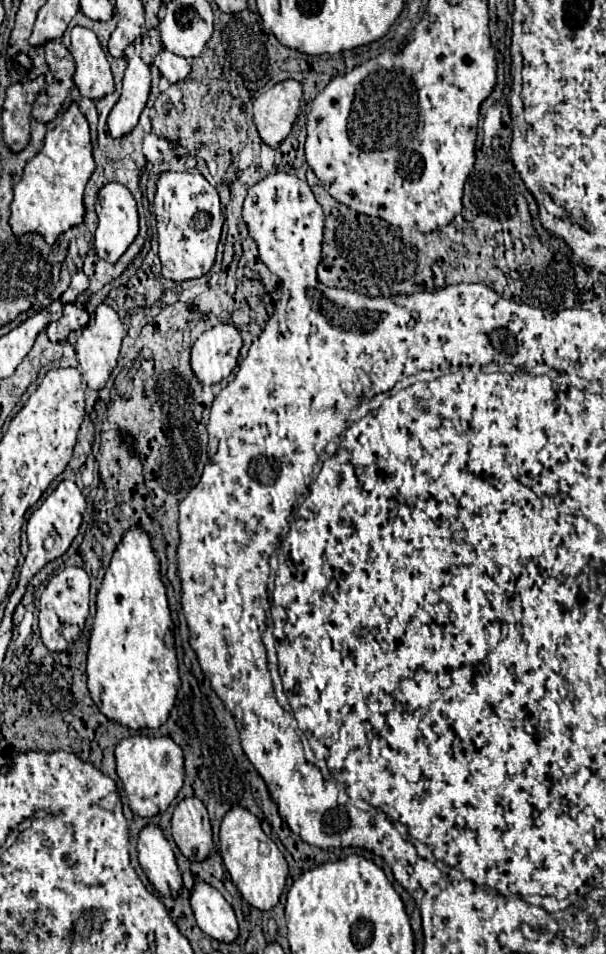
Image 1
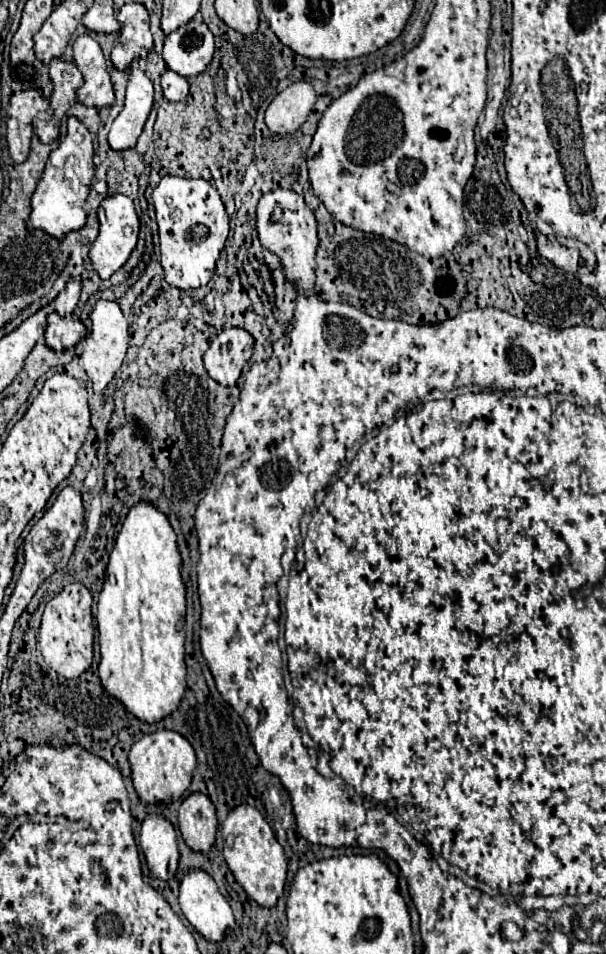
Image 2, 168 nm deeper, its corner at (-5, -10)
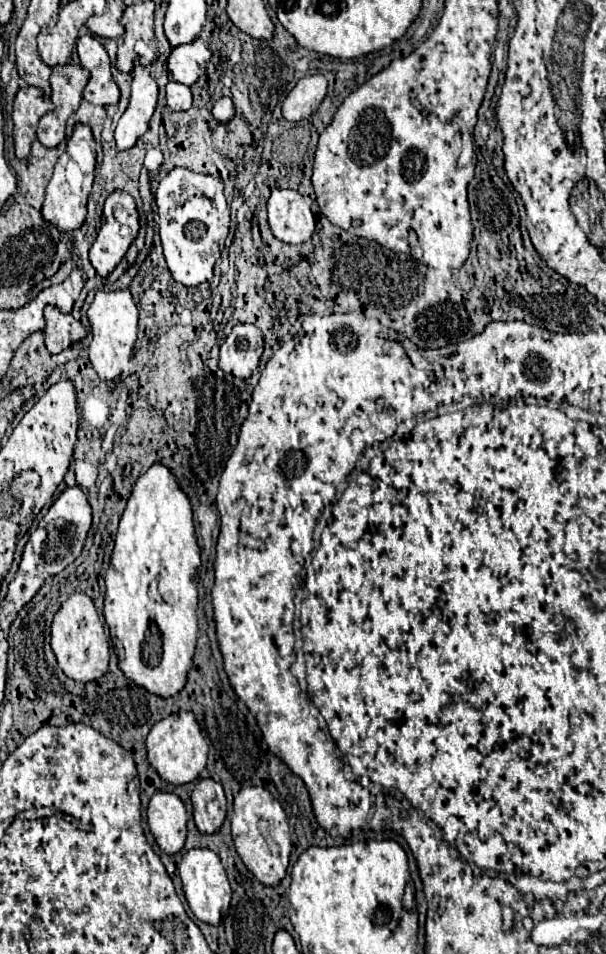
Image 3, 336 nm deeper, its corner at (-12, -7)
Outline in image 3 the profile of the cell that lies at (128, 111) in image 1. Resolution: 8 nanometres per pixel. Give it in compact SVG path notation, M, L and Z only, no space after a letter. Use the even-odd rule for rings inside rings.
M137 63L133 69L131 101L115 129L115 141L119 151L131 149L137 143L137 139L147 131L155 105L157 105L157 83L149 75L149 71Z

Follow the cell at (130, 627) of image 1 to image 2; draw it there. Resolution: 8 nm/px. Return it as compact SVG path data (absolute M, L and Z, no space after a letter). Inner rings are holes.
M136 504L116 538L116 546L110 554L106 568L104 588L98 600L96 626L100 632L100 664L98 676L102 688L114 696L126 712L142 722L154 724L170 716L184 698L186 690L186 664L184 664L184 608L186 588L180 578L180 552L176 546L176 534L166 516L152 504Z

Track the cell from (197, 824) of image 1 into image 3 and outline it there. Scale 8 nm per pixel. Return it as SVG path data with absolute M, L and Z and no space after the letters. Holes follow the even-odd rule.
M211 777L201 779L191 793L191 801L193 801L193 817L199 831L215 833L223 825L227 813L223 787Z

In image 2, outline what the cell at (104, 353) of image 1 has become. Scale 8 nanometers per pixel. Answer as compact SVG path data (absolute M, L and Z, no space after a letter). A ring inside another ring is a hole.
M100 300L94 306L90 320L92 320L92 330L88 332L88 336L84 340L84 352L82 352L80 360L82 360L82 366L88 374L88 378L92 380L94 392L102 392L124 362L124 356L128 350L128 322L126 322L120 306L116 302L106 302L106 300Z

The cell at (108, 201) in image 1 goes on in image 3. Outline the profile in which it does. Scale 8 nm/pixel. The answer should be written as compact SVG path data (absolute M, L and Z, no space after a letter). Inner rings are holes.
M115 191L115 195L109 195L105 199L105 209L103 209L103 217L101 217L101 229L89 249L89 261L95 267L95 271L101 277L107 277L115 265L123 259L123 255L127 253L129 245L135 241L139 231L139 215L135 209L135 201L131 195L123 193L123 191Z

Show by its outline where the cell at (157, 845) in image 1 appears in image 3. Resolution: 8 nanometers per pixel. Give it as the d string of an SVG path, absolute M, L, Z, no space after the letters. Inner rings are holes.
M155 791L147 807L147 821L165 853L173 855L183 849L187 835L187 811L175 793Z

